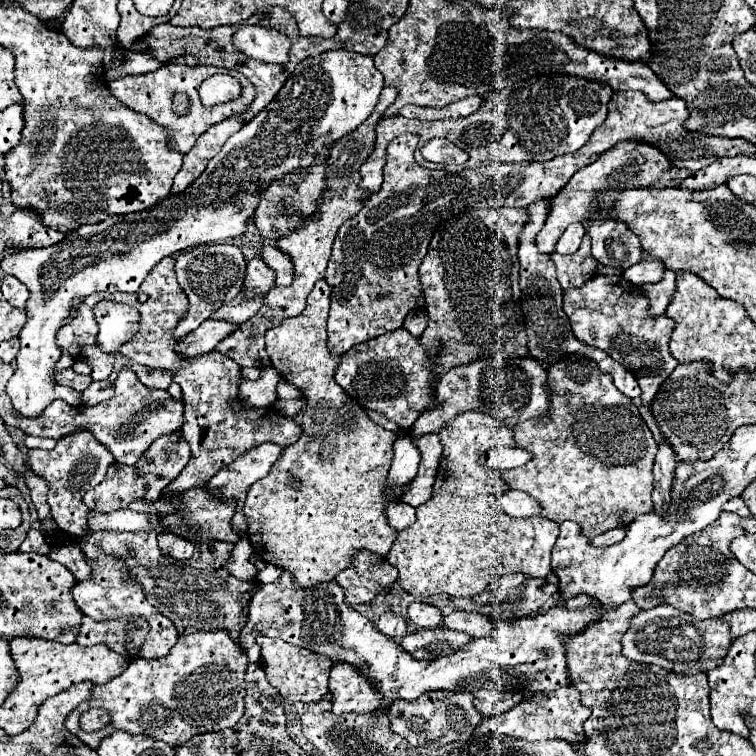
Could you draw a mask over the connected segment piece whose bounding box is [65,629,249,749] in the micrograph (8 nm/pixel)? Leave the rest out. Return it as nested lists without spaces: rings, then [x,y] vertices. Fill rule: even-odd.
[[[225,629],[181,635],[169,655],[161,659],[133,659],[119,677],[97,685],[91,701],[75,707],[75,711],[65,719],[65,725],[91,749],[97,749],[99,739],[109,735],[113,729],[161,739],[173,747],[185,743],[197,733],[229,729],[243,715],[243,673],[247,663],[247,653],[233,643]],[[93,707],[107,709],[111,723],[99,731],[87,733],[81,729],[79,717]]]

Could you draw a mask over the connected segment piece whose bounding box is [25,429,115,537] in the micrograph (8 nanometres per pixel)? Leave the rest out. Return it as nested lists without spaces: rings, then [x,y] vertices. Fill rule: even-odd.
[[[81,429],[81,431],[73,431],[65,437],[61,437],[57,441],[57,445],[51,451],[43,451],[43,449],[29,449],[27,457],[25,457],[25,465],[29,471],[33,471],[35,475],[43,477],[49,485],[49,505],[51,505],[51,515],[57,521],[57,525],[71,533],[71,535],[85,535],[89,533],[87,527],[87,507],[81,501],[81,497],[85,495],[85,491],[89,491],[91,487],[95,487],[97,483],[101,483],[105,479],[105,473],[109,469],[109,465],[115,463],[115,457],[111,455],[111,451],[107,451],[107,447],[103,447],[91,431]]]

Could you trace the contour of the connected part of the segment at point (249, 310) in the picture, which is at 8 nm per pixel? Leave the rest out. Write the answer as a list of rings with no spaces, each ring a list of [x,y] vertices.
[[[241,291],[231,303],[215,311],[213,319],[227,319],[231,323],[245,323],[249,321],[263,305],[263,295],[253,295],[251,299],[245,299],[245,291]]]

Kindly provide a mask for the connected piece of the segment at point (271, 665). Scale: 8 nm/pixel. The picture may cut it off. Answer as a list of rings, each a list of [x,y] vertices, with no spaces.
[[[257,635],[257,645],[261,645],[261,665],[269,679],[269,685],[273,685],[279,691],[279,697],[285,701],[321,701],[325,699],[327,691],[327,671],[331,669],[331,659],[325,655],[317,655],[309,649],[291,645],[283,639],[273,639],[265,635]]]

